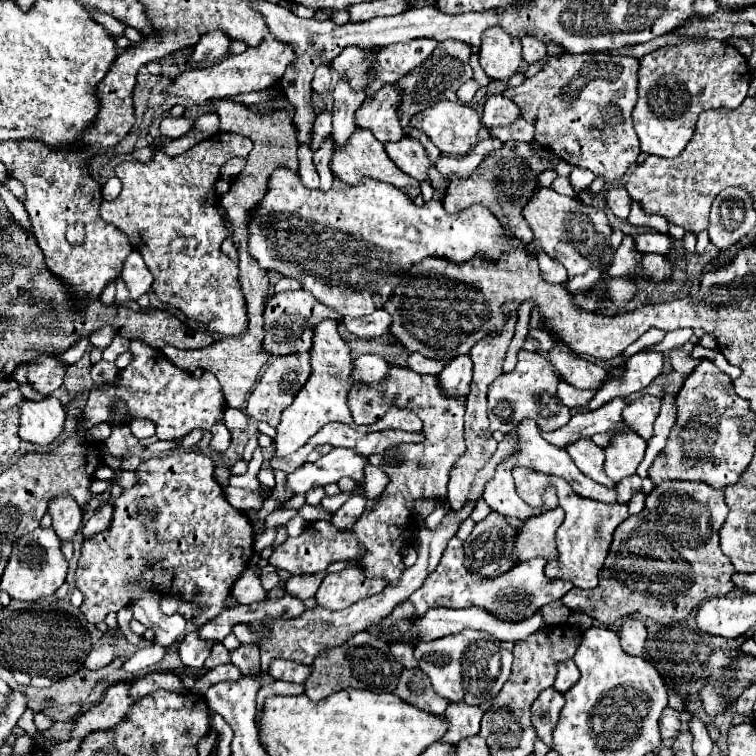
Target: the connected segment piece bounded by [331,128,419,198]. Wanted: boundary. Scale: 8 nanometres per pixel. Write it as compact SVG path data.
M357 128L357 134L353 134L353 138L349 138L349 142L345 142L345 146L335 144L333 158L331 158L331 170L337 178L341 178L343 182L349 182L349 184L357 182L361 176L371 176L375 180L389 182L397 188L405 188L411 198L415 198L419 194L419 182L415 178L409 178L397 166L393 166L393 160L385 154L383 144L373 136L371 130L365 130L365 128Z

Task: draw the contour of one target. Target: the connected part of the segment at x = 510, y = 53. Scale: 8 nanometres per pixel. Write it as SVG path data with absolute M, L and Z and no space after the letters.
M493 26L485 32L481 44L481 66L489 78L509 80L521 66L521 42L511 38L503 28Z

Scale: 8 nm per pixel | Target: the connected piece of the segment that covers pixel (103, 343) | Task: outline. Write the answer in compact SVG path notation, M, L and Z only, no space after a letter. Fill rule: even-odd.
M101 326L101 330L95 330L95 332L89 336L89 342L91 342L95 348L105 350L105 348L111 344L113 336L115 336L113 326Z

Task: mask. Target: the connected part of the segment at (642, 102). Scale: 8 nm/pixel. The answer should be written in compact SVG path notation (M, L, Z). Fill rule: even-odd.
M685 40L679 46L659 48L639 58L639 100L633 108L633 124L641 152L675 158L693 136L697 118L709 108L737 108L751 82L747 58L729 42Z

